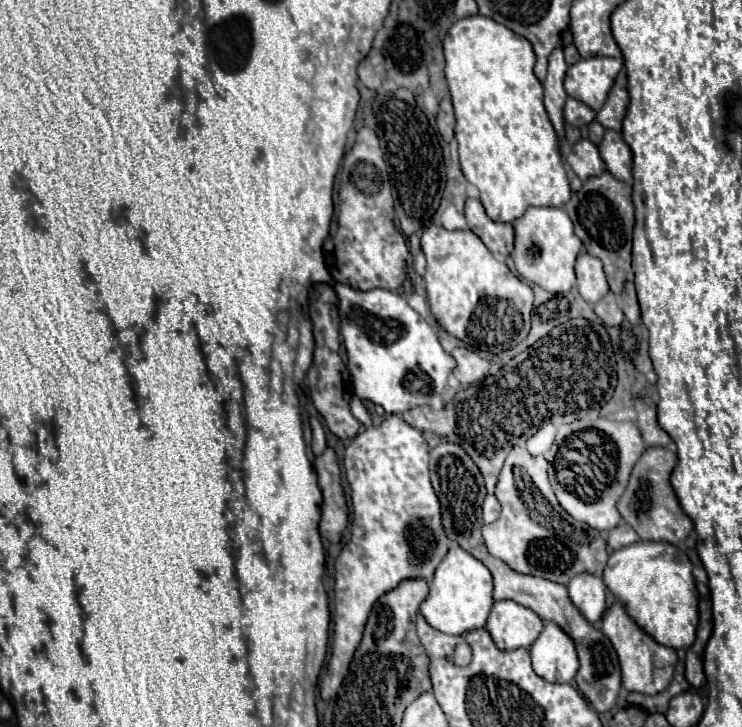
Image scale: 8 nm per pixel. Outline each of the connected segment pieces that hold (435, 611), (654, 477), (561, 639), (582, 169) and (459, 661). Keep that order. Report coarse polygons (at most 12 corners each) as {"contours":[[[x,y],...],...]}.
{"contours":[[[453,545],[419,607],[447,635],[487,623],[489,569]],[[647,447],[617,509],[641,541],[693,529],[669,481],[677,453]],[[551,621],[531,645],[535,673],[569,683],[573,639]],[[581,139],[567,163],[581,181],[605,171],[599,149]],[[467,643],[455,647],[451,661],[459,667],[471,663],[471,647]]]}

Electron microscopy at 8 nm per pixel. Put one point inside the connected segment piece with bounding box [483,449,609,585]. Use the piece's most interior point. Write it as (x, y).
(533, 535)

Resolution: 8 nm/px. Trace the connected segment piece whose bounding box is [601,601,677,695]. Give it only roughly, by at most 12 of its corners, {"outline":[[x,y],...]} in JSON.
{"outline":[[615,601],[603,615],[623,687],[655,695],[677,663]]}

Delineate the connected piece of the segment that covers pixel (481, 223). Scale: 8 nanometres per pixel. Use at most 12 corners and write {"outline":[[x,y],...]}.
{"outline":[[479,199],[465,201],[469,229],[489,251],[513,251],[513,225],[489,219]]}

